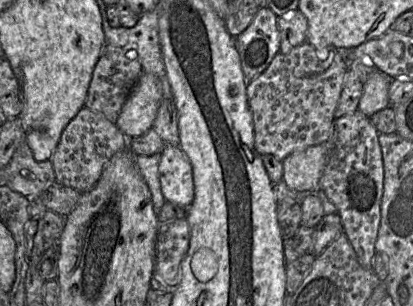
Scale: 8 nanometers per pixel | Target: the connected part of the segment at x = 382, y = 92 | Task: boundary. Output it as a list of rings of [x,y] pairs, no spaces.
[[[376,70],[363,85],[358,111],[370,118],[377,111],[389,107],[388,89],[391,80],[383,72]]]

